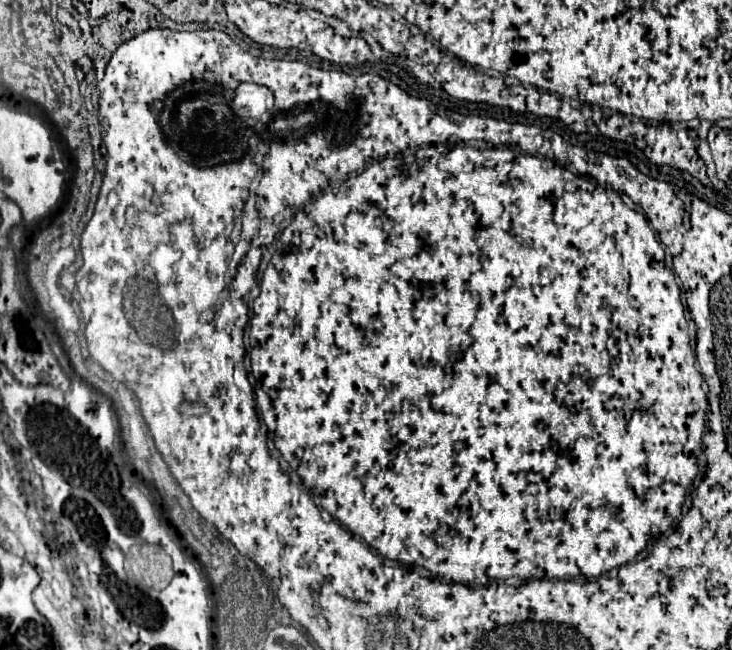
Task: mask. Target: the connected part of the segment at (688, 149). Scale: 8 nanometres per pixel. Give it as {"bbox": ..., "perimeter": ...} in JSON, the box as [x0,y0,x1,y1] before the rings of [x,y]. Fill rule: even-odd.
{"bbox":[641,125,711,185],"perimeter":[[[669,125],[665,127],[643,127],[641,137],[645,137],[645,145],[649,147],[647,157],[659,166],[685,169],[693,177],[697,177],[703,185],[711,185],[711,179],[707,175],[707,165],[695,151],[695,137],[687,129],[673,129]],[[653,133],[653,135],[649,135]]]}

